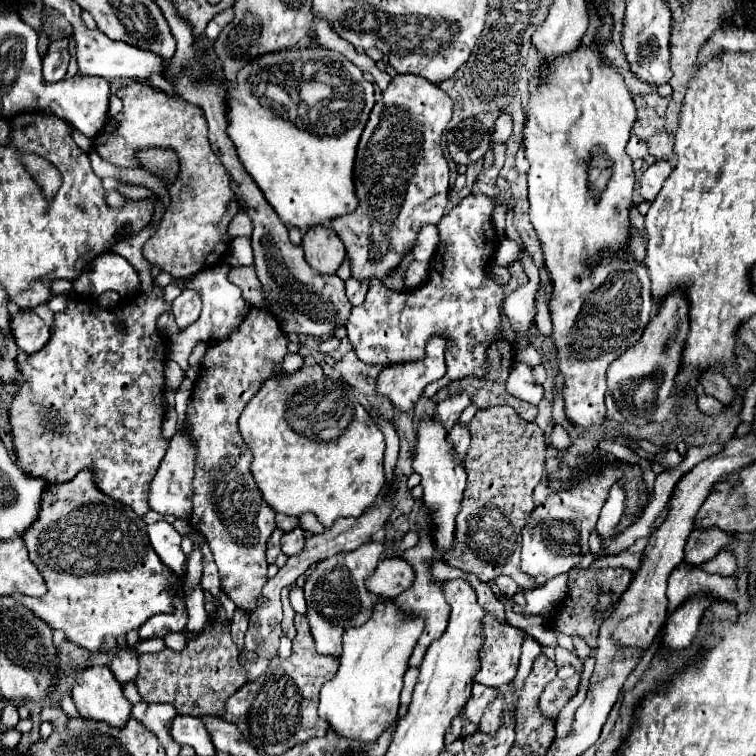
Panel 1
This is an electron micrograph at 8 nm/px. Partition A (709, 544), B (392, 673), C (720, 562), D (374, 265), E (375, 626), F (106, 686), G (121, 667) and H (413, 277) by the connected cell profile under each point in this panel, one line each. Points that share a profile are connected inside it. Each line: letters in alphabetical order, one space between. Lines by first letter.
A
B E
C
D
F
G
H

